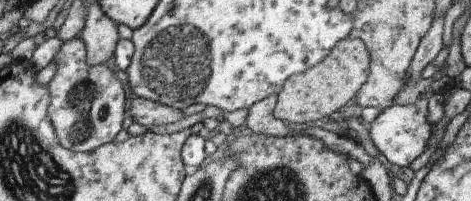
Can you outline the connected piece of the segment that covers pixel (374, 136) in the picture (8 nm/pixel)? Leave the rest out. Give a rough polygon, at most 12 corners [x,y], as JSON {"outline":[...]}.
{"outline":[[426,91],[368,125],[387,164],[408,167],[432,135]]}

